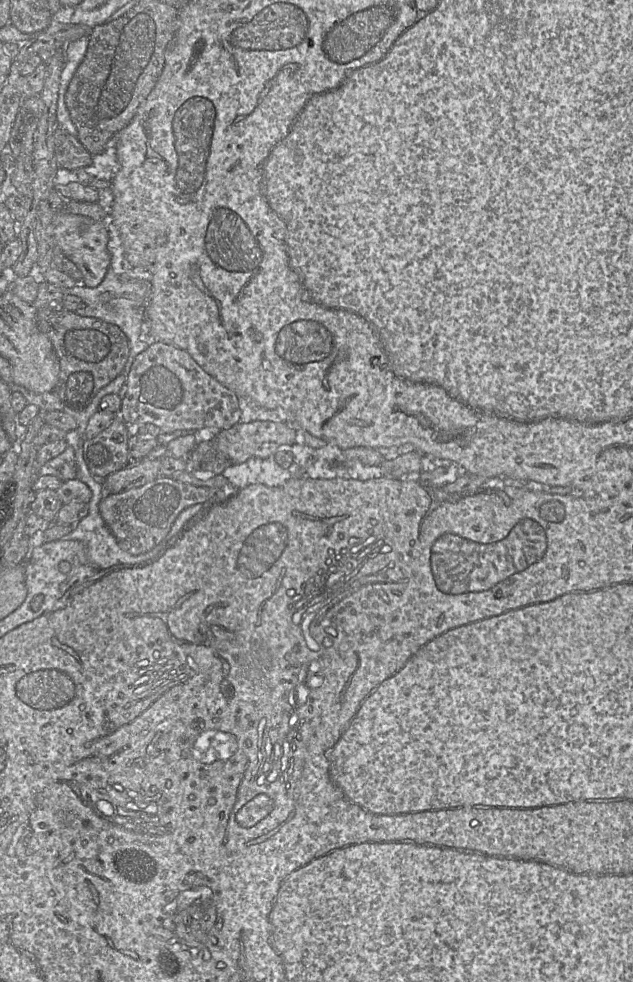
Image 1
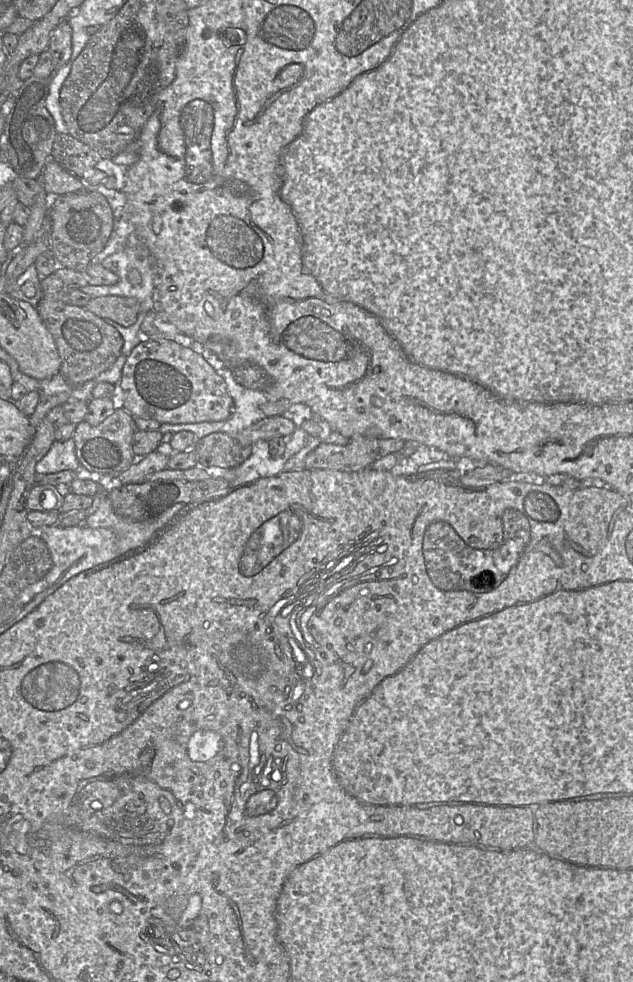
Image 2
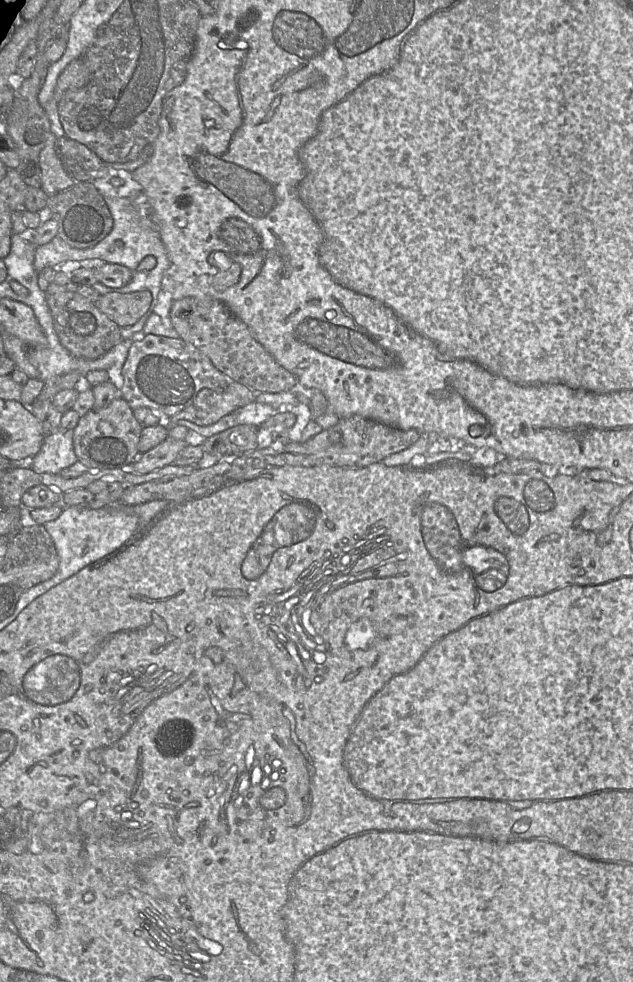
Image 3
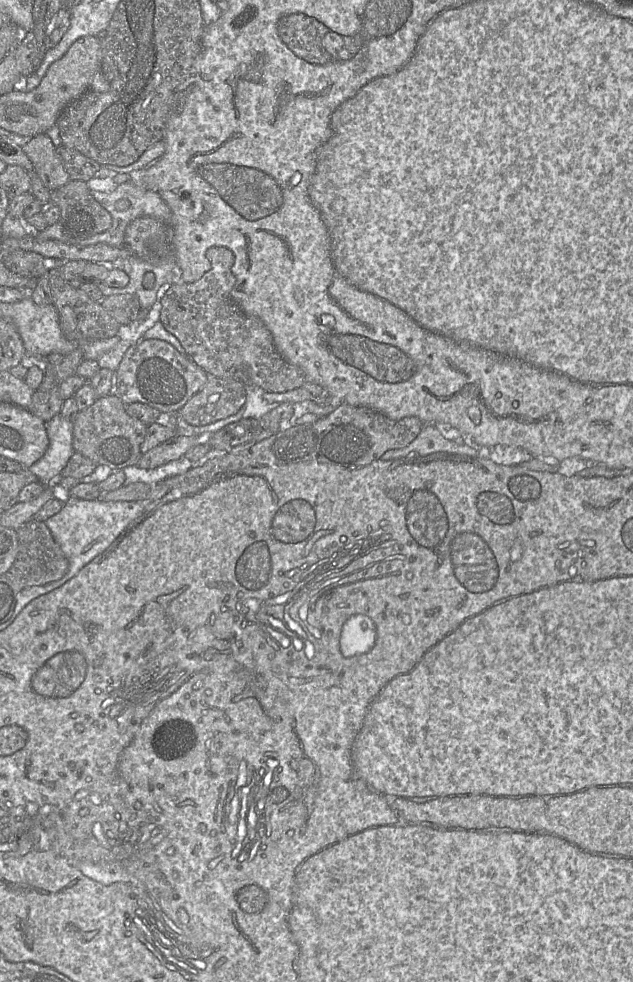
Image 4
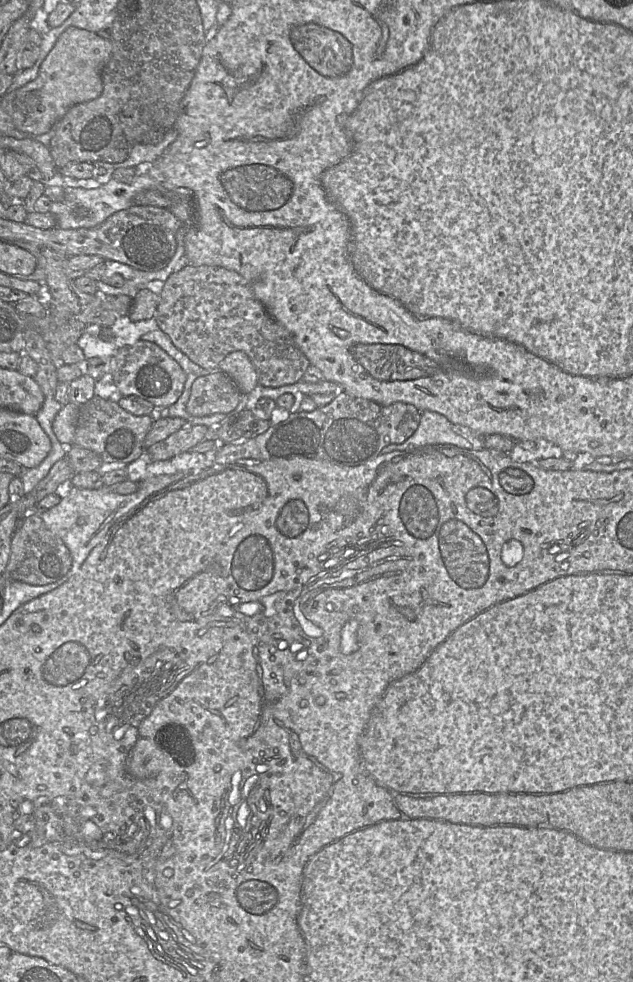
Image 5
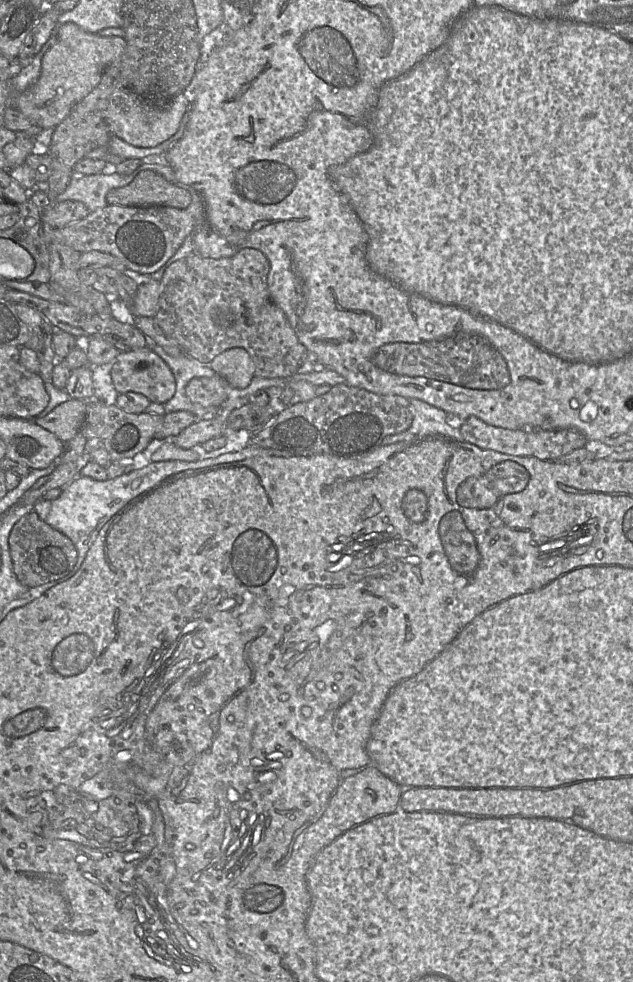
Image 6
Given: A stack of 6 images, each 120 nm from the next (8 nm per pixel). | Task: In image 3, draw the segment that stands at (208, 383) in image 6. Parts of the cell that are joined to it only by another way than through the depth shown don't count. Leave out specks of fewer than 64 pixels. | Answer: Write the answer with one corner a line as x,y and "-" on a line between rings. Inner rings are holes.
230,381
223,391
202,389
190,406
169,419
171,423
188,420
198,426
208,426
253,402
256,393
262,392
254,392
234,381

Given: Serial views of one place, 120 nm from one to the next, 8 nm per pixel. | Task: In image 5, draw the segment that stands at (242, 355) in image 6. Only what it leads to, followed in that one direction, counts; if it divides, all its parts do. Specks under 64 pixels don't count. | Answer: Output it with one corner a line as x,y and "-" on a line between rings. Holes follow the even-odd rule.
242,351
229,353
219,365
219,370
232,378
242,394
248,394
258,385
258,376
254,366

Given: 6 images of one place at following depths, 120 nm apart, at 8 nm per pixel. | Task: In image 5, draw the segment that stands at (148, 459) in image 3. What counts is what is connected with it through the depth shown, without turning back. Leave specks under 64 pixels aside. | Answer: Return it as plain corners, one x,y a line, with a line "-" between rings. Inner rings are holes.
187,423
182,429
147,449
152,462
169,460
191,449
205,439
212,439
212,429

